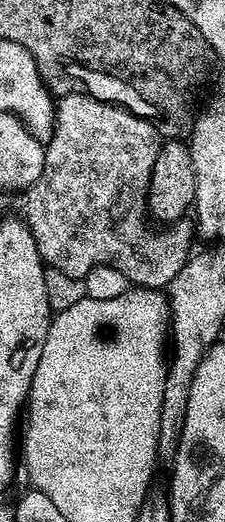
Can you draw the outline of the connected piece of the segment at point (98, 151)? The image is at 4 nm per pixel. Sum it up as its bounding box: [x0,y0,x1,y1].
[25,92,193,290]

